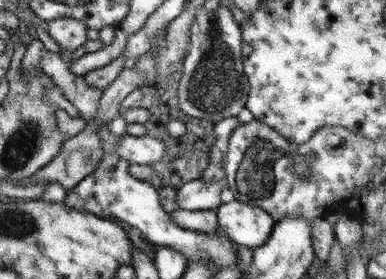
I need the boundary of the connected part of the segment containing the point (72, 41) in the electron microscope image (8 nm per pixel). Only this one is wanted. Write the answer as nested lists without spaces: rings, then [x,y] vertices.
[[[59,17],[47,21],[45,30],[51,40],[56,42],[61,49],[72,52],[79,48],[86,40],[86,26],[71,17]]]

